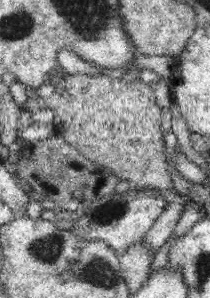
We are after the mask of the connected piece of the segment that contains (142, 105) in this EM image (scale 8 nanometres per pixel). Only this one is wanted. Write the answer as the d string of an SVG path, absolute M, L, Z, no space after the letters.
M65 74L56 84L53 94L44 100L48 108L55 112L52 127L56 135L61 136L89 161L109 168L117 181L127 181L129 188L162 193L165 198L165 207L175 196L179 195L173 186L164 154L165 144L161 137L163 108L156 102L156 95L150 84L140 81L123 82L120 78L110 79L103 75Z

